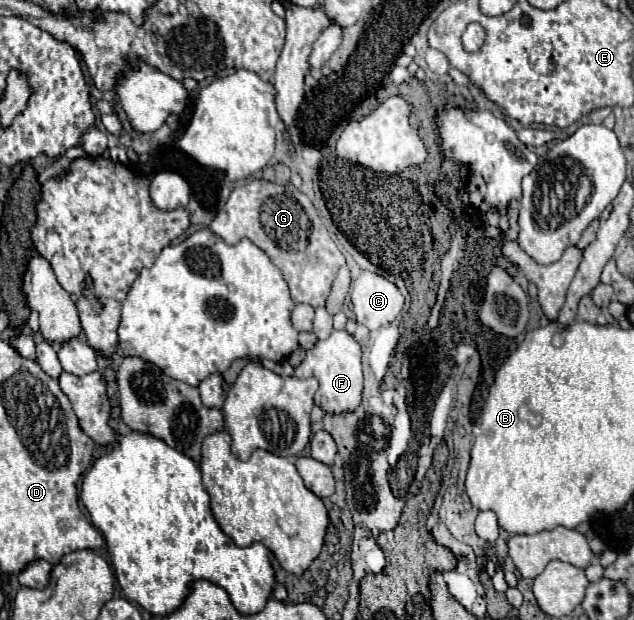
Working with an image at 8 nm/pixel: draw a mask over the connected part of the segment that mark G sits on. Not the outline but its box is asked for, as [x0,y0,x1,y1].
[210,179,346,307]

